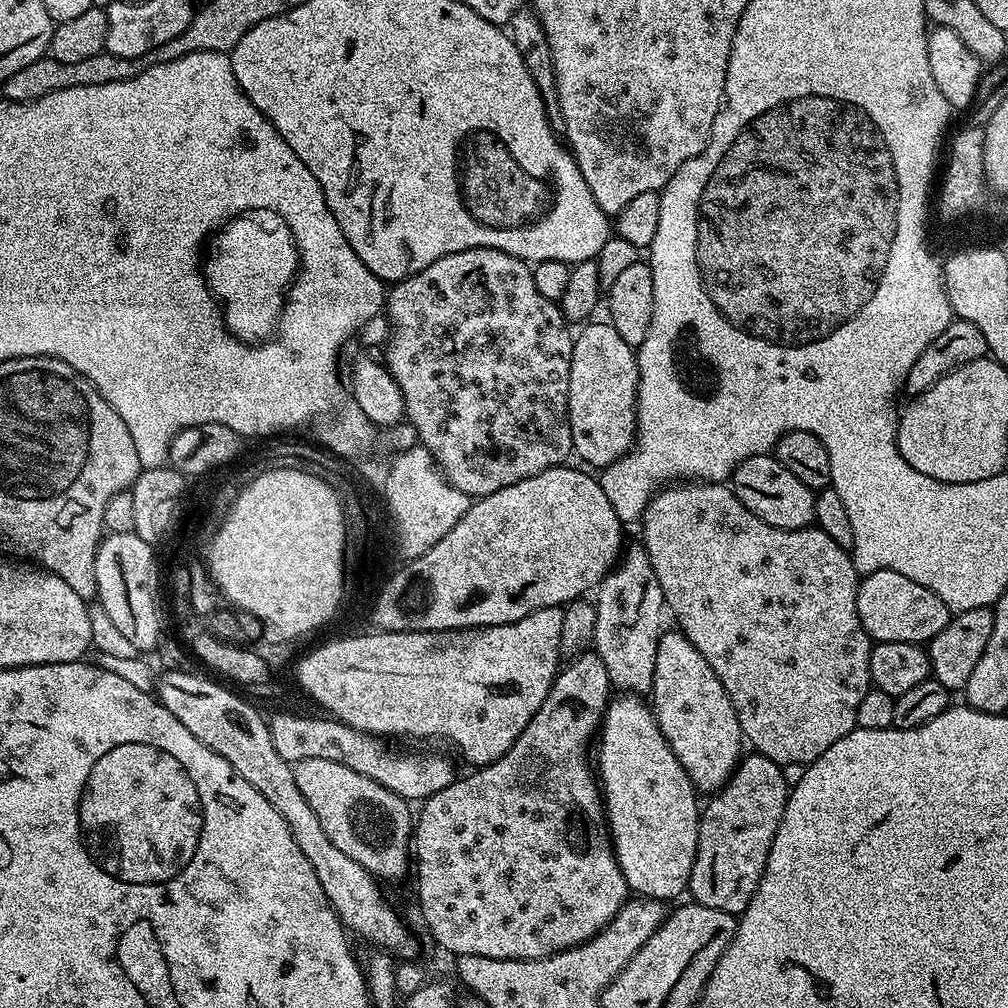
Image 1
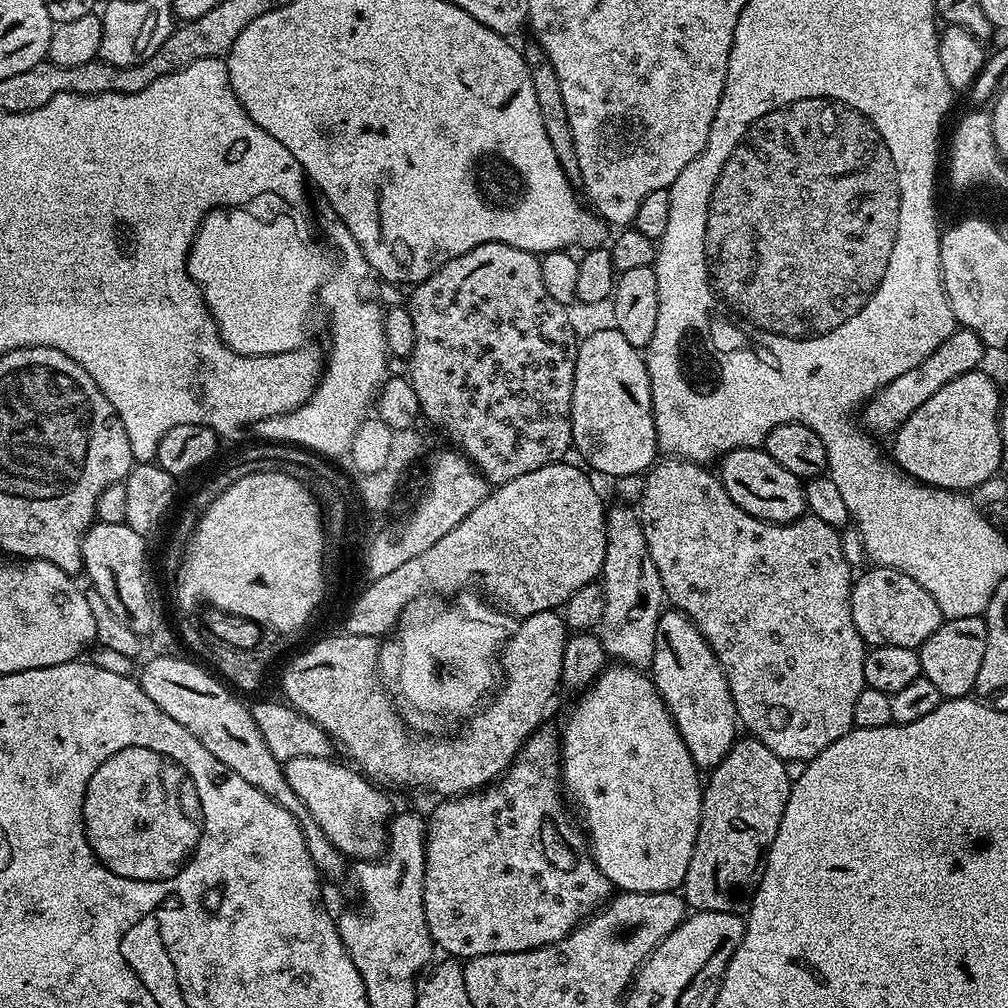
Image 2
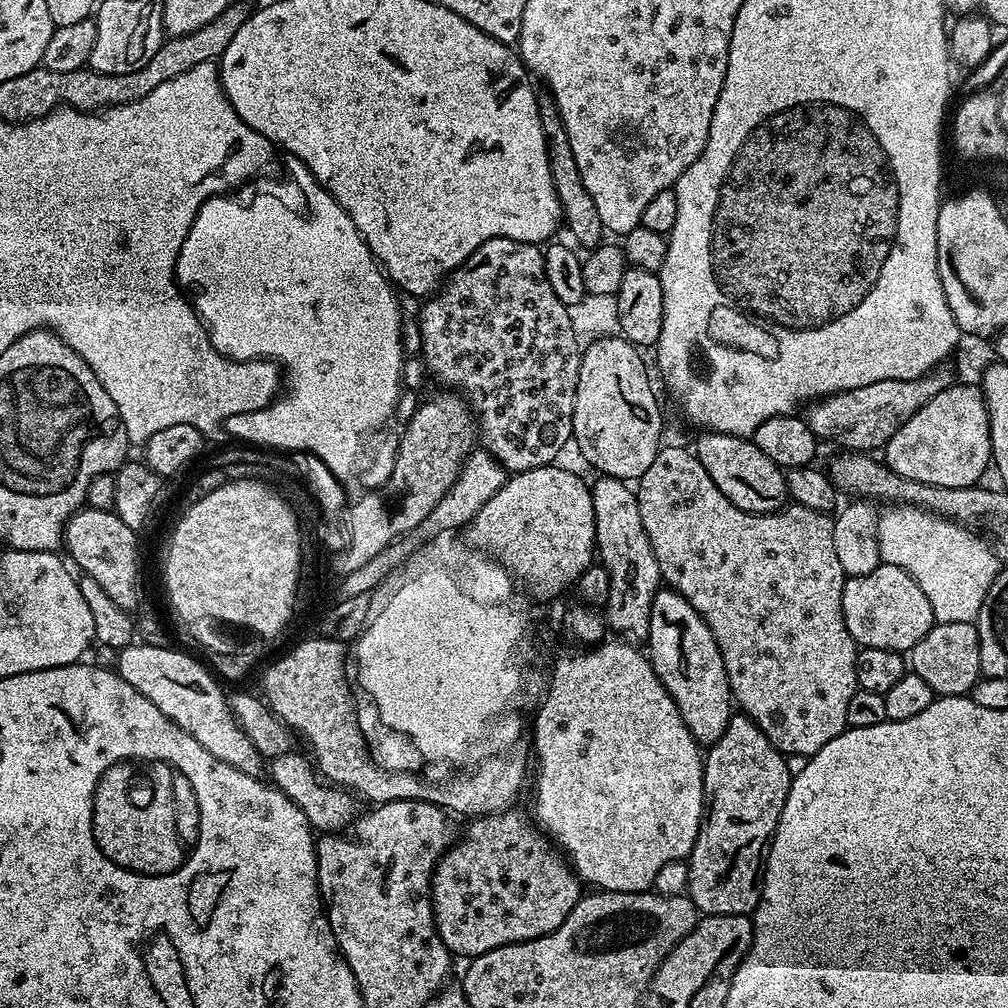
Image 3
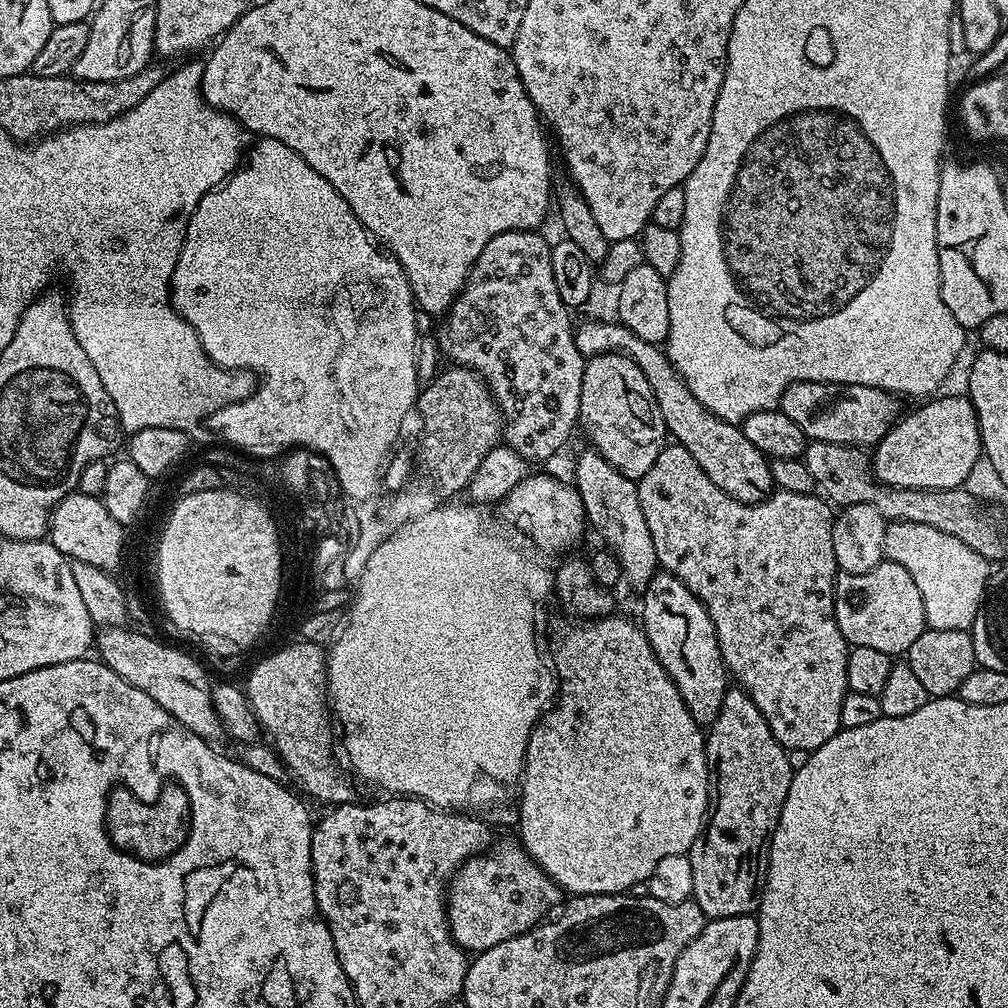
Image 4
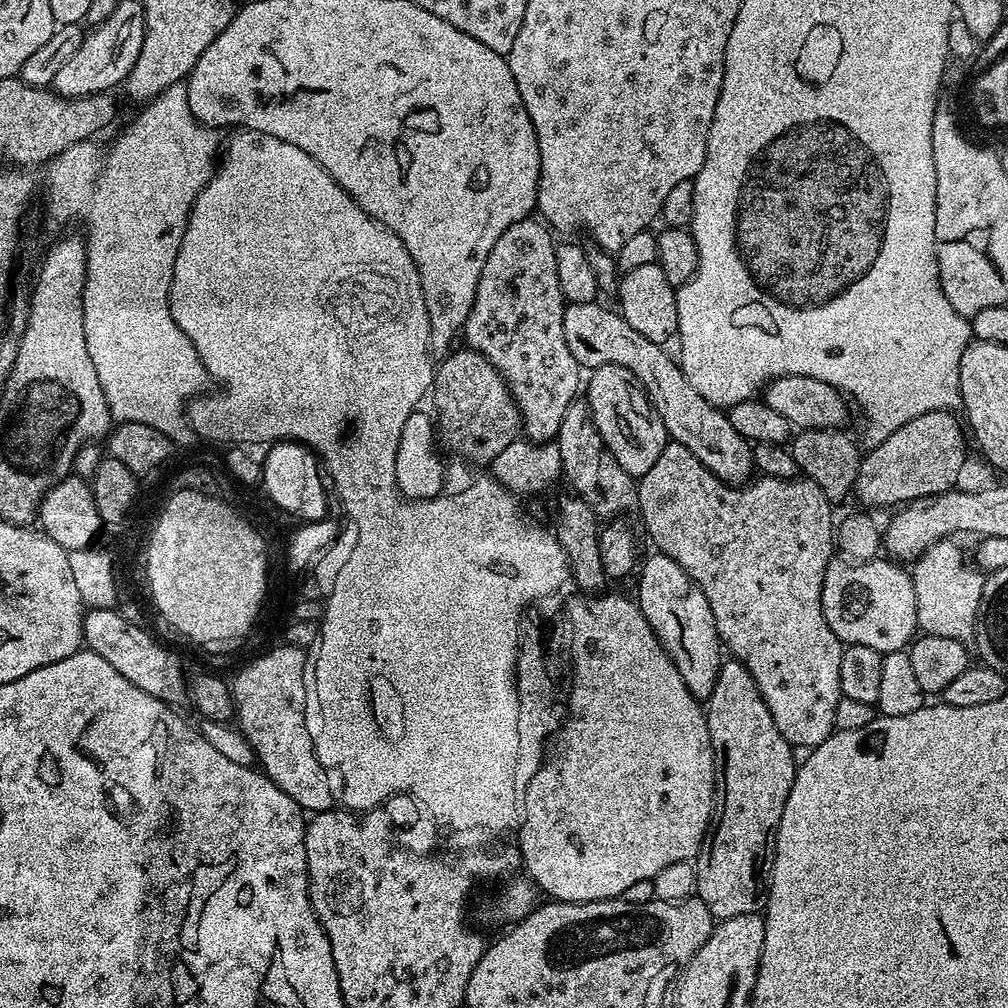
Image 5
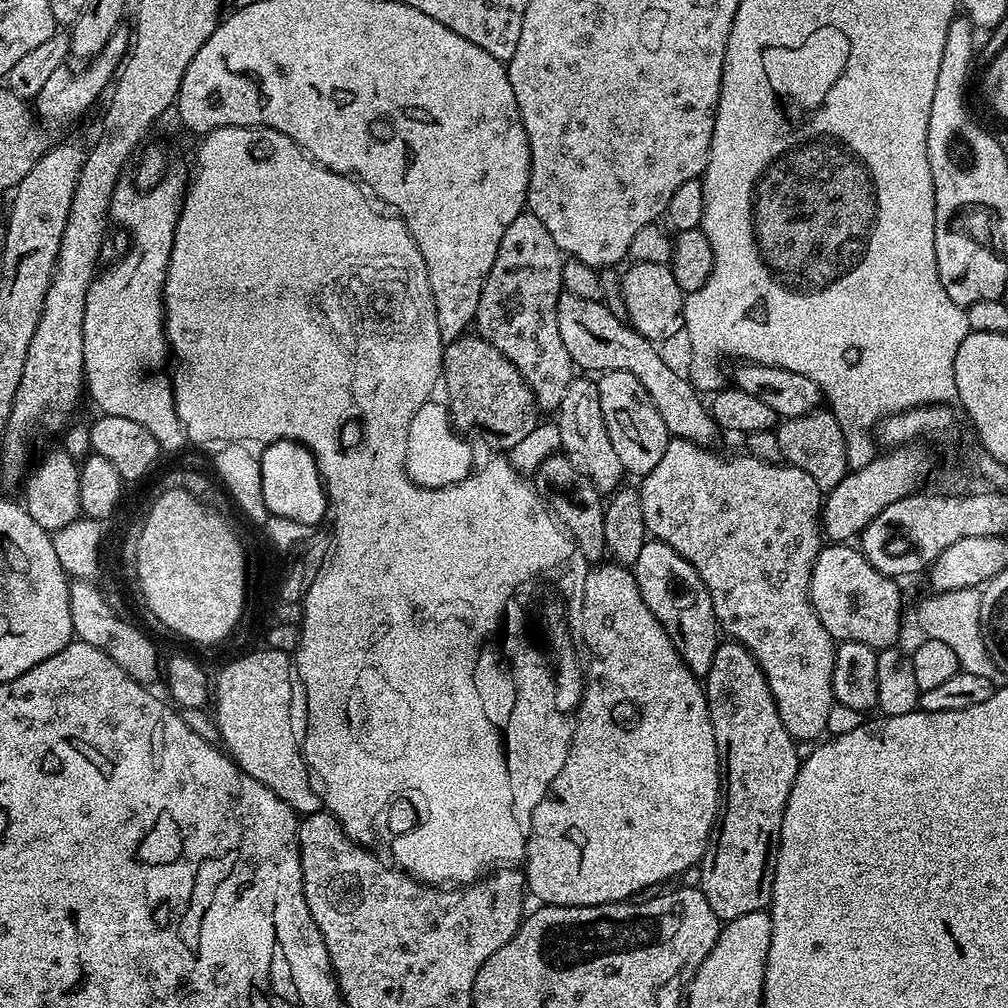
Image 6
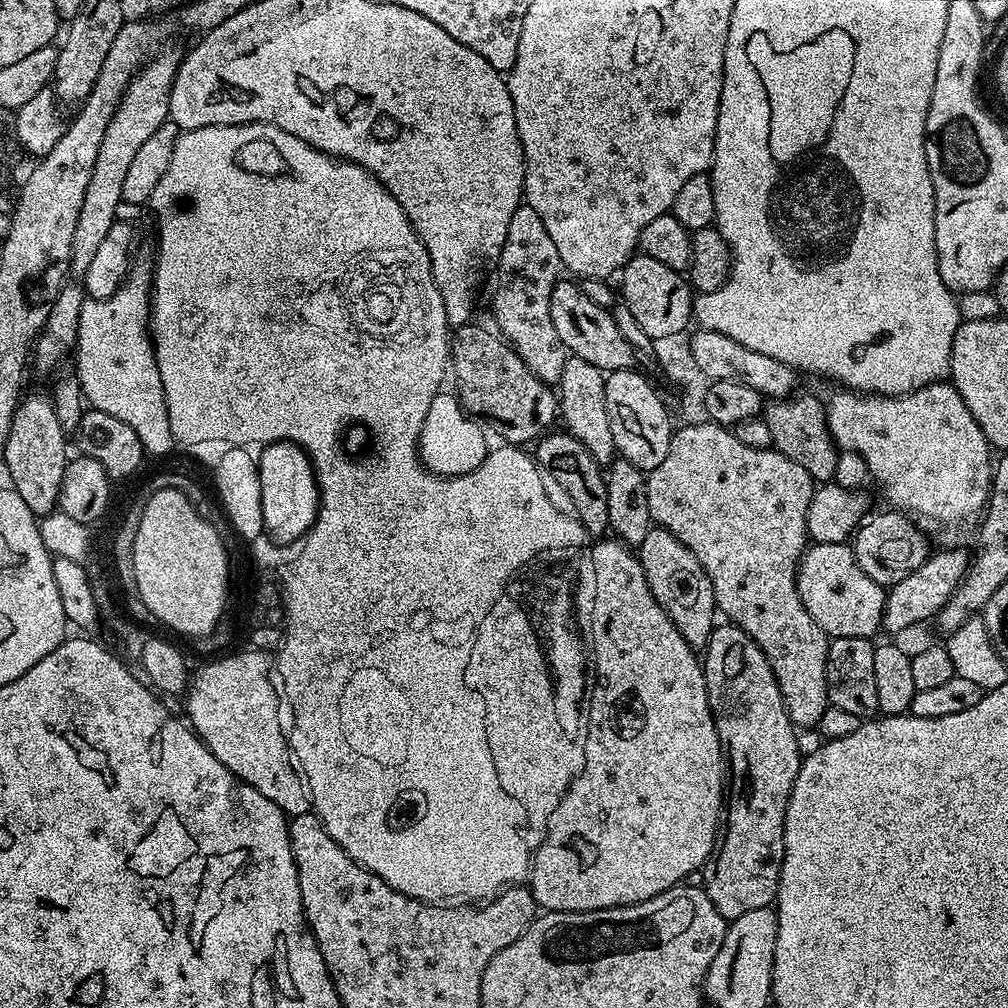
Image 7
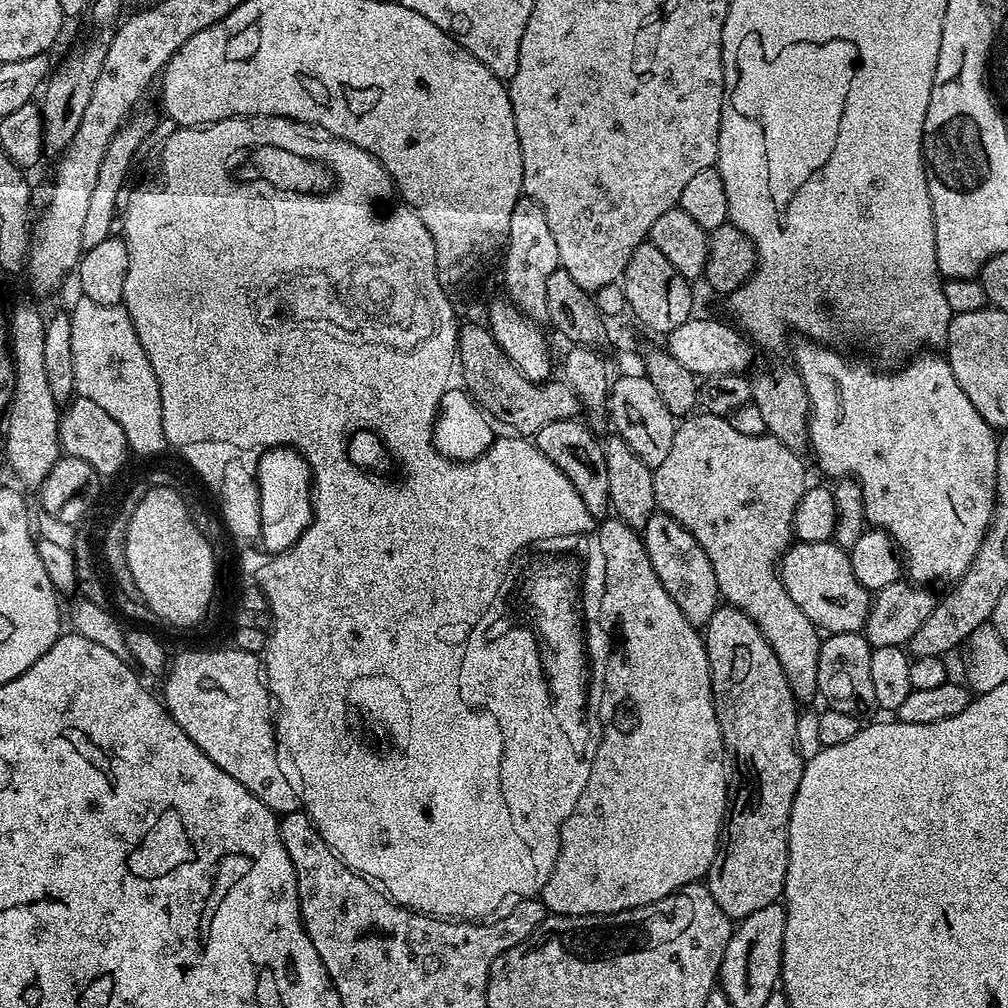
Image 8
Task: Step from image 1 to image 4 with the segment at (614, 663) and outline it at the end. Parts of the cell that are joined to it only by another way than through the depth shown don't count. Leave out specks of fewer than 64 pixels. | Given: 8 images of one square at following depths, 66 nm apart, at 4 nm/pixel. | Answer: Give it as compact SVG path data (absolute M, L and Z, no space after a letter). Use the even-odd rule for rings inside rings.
M587 450L576 460L576 480L574 487L576 493L582 498L584 503L584 519L587 527L596 532L605 540L607 551L613 552L620 563L620 570L625 581L636 587L636 590L643 590L658 572L656 555L654 554L654 538L650 538L650 529L646 527L646 514L642 514L642 502L638 502L637 481L626 478L602 454L595 450Z

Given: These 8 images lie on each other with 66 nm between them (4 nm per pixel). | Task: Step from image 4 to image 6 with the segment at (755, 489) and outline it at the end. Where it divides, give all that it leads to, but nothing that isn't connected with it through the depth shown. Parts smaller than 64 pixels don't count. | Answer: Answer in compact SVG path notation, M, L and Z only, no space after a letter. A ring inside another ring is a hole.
M561 291L556 307L558 334L566 345L577 369L585 368L588 374L605 372L629 372L642 382L646 394L654 402L666 430L677 440L689 440L705 446L715 445L718 429L711 411L700 405L701 393L687 375L679 376L666 361L660 357L655 343L638 334L631 324L614 318L610 310L598 300L574 298L574 294Z

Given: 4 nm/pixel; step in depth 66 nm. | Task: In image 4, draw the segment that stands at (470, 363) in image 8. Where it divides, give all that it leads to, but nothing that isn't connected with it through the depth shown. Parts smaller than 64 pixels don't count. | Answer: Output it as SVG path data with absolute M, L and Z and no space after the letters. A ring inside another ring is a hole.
M450 366L440 373L432 383L428 383L417 395L416 412L420 414L422 422L418 448L414 450L413 473L407 488L398 497L397 515L407 519L421 517L430 510L453 499L454 494L465 491L475 472L481 466L484 456L495 446L499 445L503 435L503 416L497 407L488 385L476 372L469 368Z

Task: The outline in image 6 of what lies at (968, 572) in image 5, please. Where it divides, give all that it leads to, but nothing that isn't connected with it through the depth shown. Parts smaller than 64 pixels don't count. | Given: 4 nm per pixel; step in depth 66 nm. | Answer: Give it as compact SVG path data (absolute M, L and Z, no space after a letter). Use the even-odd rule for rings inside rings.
M976 588L955 589L953 592L932 594L916 608L916 624L929 640L950 646L960 663L960 671L966 674L982 674L993 682L1001 679L1002 673L986 650L986 642L980 625L981 593Z

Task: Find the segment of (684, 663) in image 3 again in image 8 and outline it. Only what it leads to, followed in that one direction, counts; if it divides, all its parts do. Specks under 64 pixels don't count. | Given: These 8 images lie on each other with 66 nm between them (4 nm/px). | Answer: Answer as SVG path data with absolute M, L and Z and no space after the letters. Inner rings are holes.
M661 512L653 513L647 520L646 526L642 529L642 535L647 557L650 558L658 580L666 588L666 594L674 598L675 605L680 607L682 614L686 614L691 624L697 626L707 624L708 619L716 613L722 597L718 590L713 566L697 539L676 519Z

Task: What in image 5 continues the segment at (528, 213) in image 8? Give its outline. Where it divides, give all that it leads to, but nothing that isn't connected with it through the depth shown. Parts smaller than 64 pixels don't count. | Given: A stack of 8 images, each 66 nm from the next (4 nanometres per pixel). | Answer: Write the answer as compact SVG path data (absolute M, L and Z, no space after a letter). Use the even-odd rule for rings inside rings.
M529 218L520 220L516 224L510 226L510 230L506 230L506 234L502 234L502 238L498 238L498 242L494 242L494 250L490 250L490 254L486 258L486 266L482 266L482 274L478 278L478 286L474 294L474 304L470 310L470 314L466 318L462 329L462 340L469 349L476 351L480 355L491 362L498 374L508 385L509 391L512 393L513 402L516 403L517 410L520 411L522 417L522 432L529 441L555 441L556 435L560 432L562 426L562 418L566 418L566 410L571 406L572 401L577 399L579 390L582 388L582 369L580 364L574 358L574 354L570 354L570 346L566 346L566 333L562 330L562 318L564 317L564 309L566 301L562 294L562 286L558 286L558 262L556 261L556 245L557 241L552 240L553 233L539 219Z

